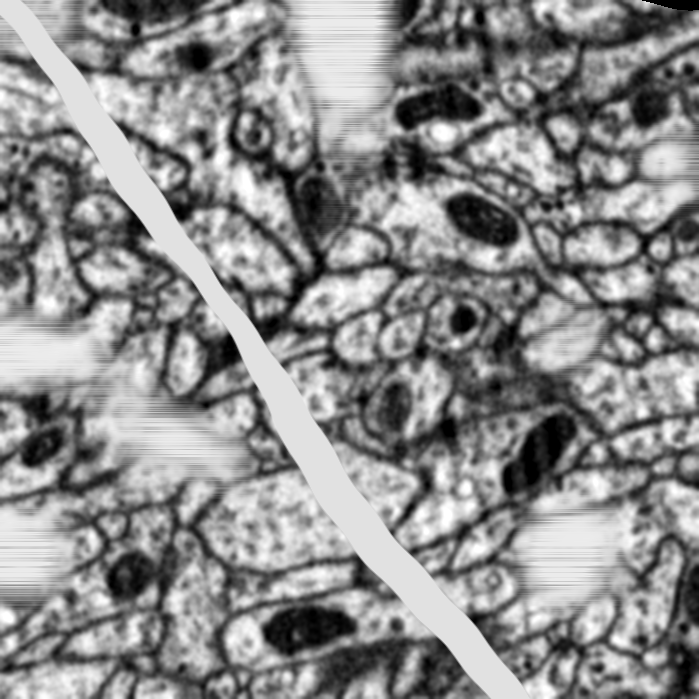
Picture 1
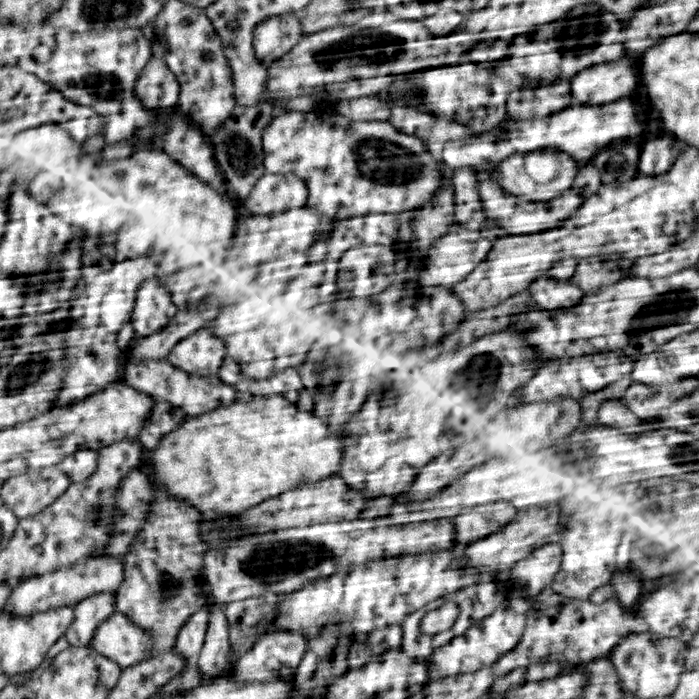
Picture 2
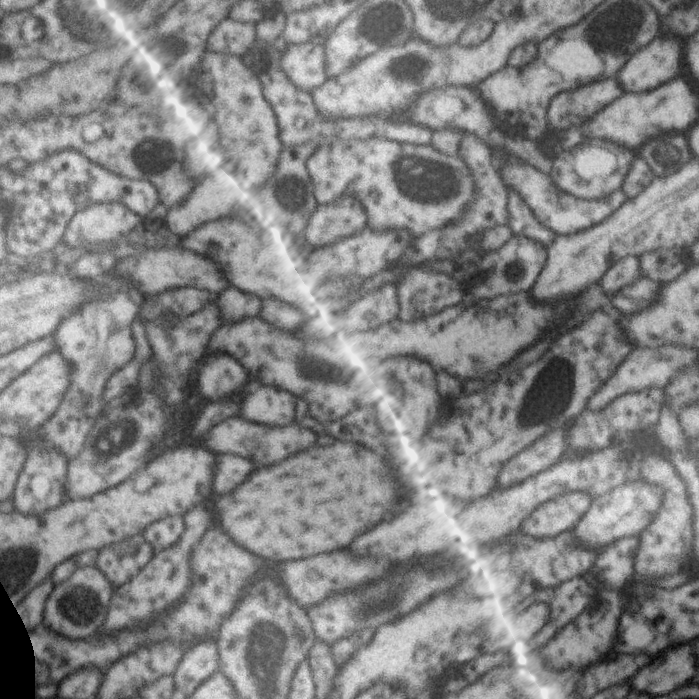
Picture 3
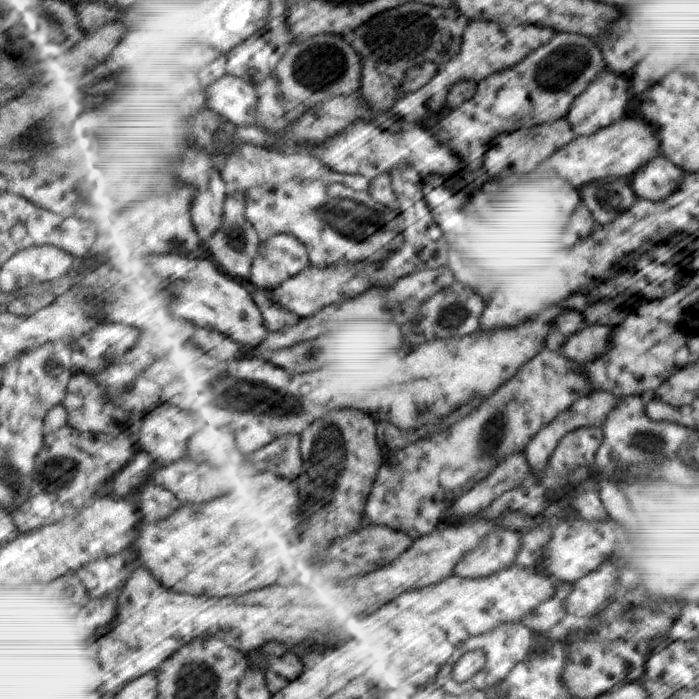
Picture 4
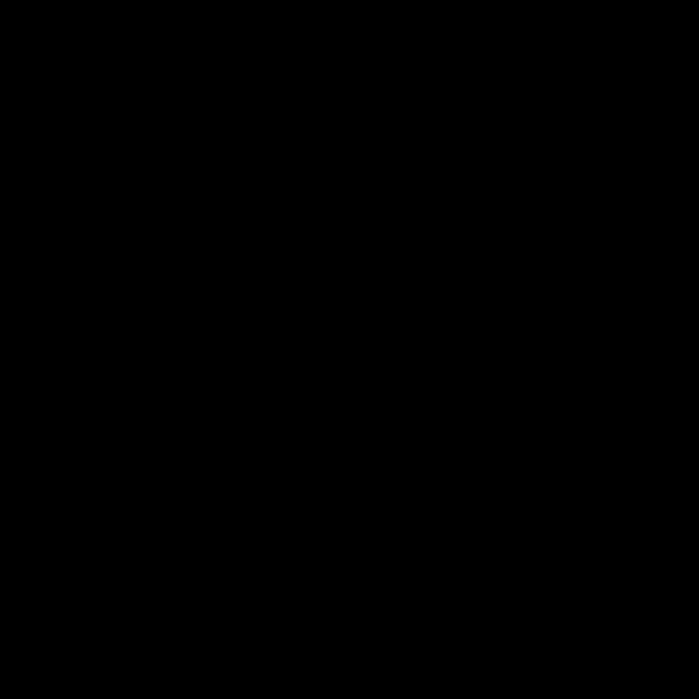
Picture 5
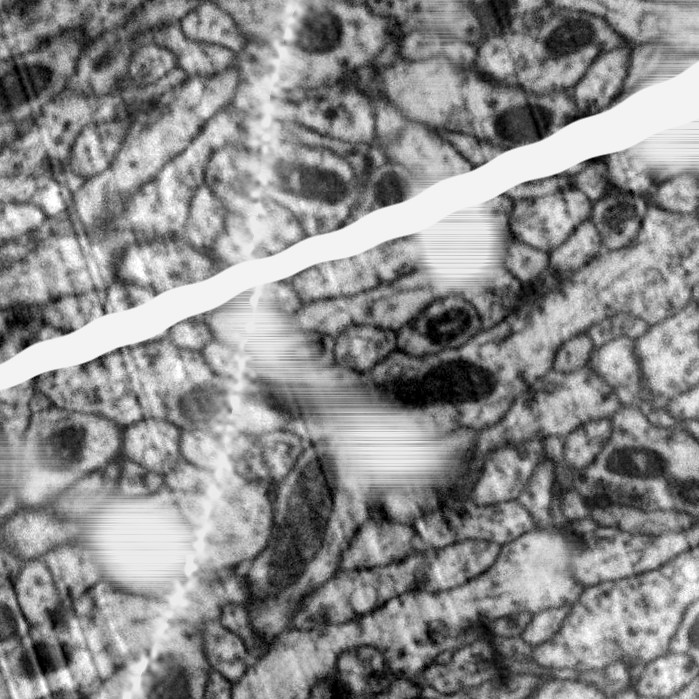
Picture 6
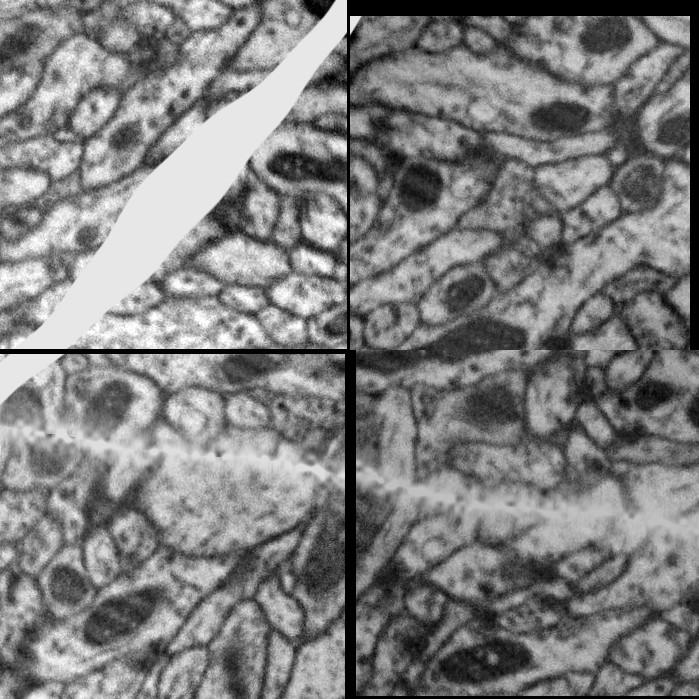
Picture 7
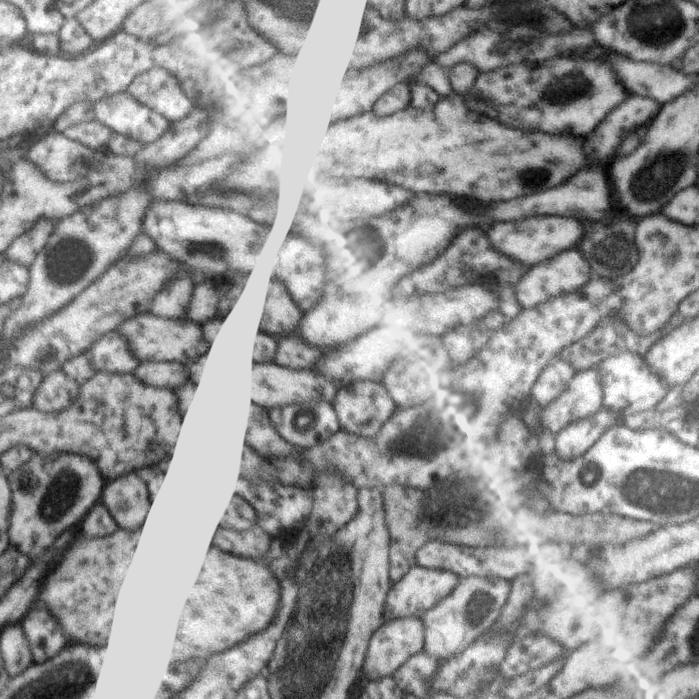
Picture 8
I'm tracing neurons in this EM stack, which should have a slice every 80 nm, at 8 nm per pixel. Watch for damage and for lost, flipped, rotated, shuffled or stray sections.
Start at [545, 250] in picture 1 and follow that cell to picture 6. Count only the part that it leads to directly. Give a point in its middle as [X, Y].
[493, 293]

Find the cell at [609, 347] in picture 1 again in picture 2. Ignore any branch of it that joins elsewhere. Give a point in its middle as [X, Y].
[557, 298]

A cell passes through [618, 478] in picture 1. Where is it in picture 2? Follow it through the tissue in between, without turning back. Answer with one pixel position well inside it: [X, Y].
[530, 427]

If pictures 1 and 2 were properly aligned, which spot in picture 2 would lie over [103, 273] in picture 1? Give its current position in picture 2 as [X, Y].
[65, 208]

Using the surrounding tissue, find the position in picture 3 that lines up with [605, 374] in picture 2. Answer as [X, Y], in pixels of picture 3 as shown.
[678, 362]

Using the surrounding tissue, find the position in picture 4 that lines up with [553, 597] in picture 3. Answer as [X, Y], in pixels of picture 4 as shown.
[491, 640]

